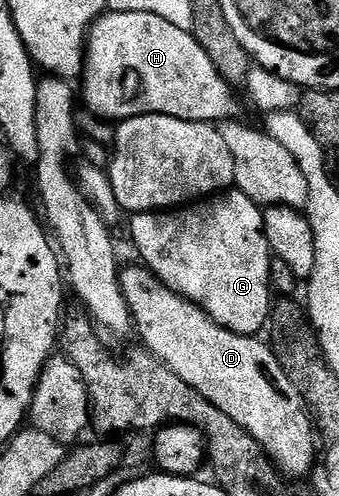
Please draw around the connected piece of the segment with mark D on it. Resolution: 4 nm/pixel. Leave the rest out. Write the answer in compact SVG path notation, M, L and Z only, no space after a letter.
M144 265L129 266L120 271L121 292L129 305L129 313L133 315L135 334L141 337L140 345L154 354L164 366L171 368L175 376L179 376L195 392L202 394L219 412L227 412L239 428L243 428L265 449L265 455L273 461L280 473L290 480L308 479L313 472L313 464L319 449L315 437L313 421L309 419L297 392L296 386L285 373L280 357L262 339L247 334L232 334L225 326L220 326L206 310L201 310L193 302L188 302L181 294L168 290L161 281Z

